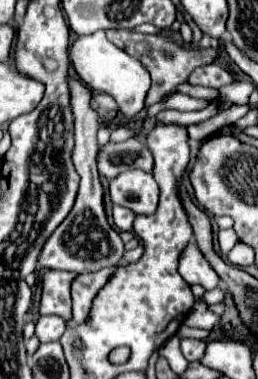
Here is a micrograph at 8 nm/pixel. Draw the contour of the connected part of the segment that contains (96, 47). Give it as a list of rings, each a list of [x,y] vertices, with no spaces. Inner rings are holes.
[[[95,31],[91,35],[79,37],[73,43],[73,47],[69,47],[69,59],[71,59],[79,79],[85,81],[91,89],[111,95],[117,101],[117,105],[125,117],[135,117],[145,107],[145,97],[151,87],[149,71],[143,67],[141,61],[127,55],[123,49],[115,47],[105,37],[105,31]]]

